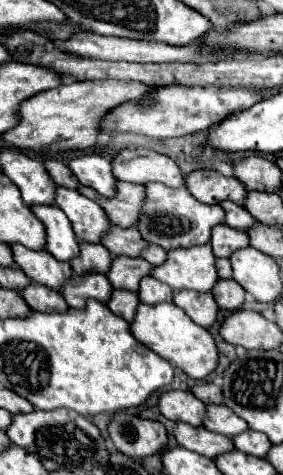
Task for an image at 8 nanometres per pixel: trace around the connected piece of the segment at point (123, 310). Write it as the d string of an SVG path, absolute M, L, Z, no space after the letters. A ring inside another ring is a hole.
M113 290L111 300L107 302L109 310L121 318L125 318L127 322L135 320L135 312L139 306L139 298L135 292L127 292L127 290Z

